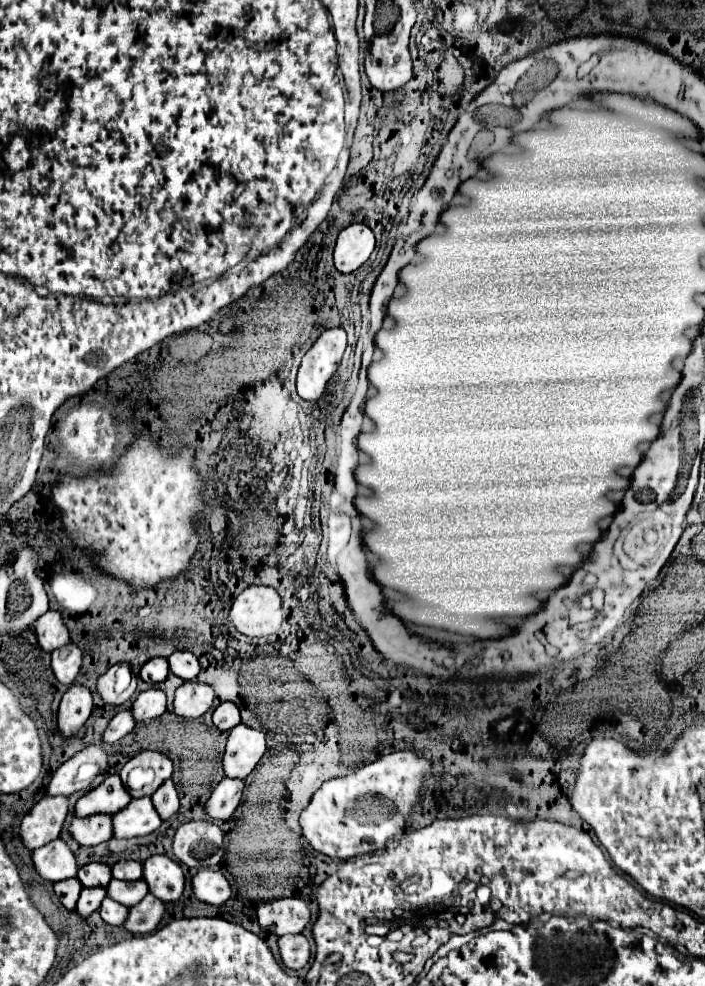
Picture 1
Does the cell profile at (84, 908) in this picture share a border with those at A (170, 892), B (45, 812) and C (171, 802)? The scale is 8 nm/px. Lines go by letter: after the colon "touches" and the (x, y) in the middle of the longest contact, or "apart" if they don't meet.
A: apart
B: apart
C: apart

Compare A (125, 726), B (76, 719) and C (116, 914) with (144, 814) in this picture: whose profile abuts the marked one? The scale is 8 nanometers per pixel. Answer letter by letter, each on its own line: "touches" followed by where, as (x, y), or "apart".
A: apart
B: apart
C: apart

